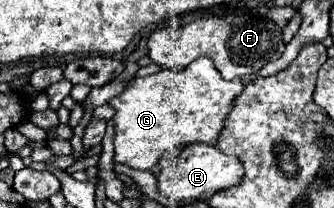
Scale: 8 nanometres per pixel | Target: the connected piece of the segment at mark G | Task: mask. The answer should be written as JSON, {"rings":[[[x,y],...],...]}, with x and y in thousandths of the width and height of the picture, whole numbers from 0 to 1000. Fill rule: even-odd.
{"rings":[[[623,274],[575,293],[551,341],[479,332],[461,361],[383,389],[377,428],[323,486],[347,524],[335,563],[341,774],[389,813],[449,822],[497,726],[533,697],[647,697],[689,505],[725,428],[719,380],[665,380]]]}

